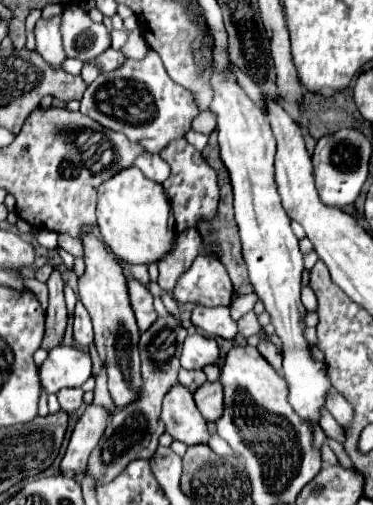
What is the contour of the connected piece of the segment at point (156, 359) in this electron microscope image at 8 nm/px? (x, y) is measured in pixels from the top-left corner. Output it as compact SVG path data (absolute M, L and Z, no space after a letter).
M171 315L159 317L151 329L141 333L139 341L139 353L141 353L141 377L143 377L143 389L141 395L131 401L129 405L117 409L109 425L99 439L97 447L93 449L87 465L87 475L95 481L95 487L111 483L125 467L129 461L135 457L153 457L157 451L157 439L163 433L163 421L161 421L161 403L167 391L175 385L177 373L181 369L179 355L183 347L183 339L187 337L185 327L181 327Z

